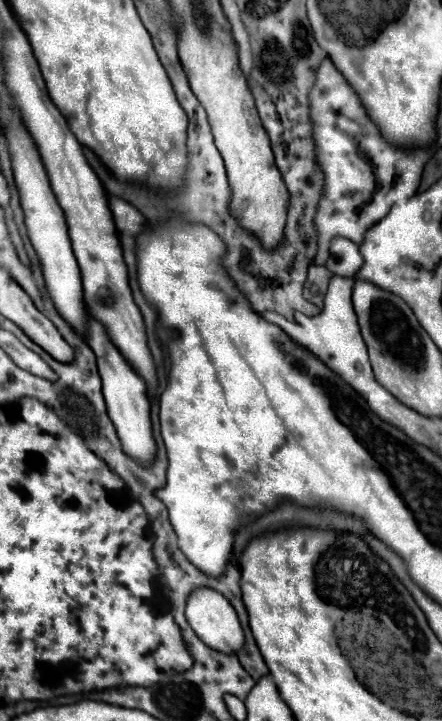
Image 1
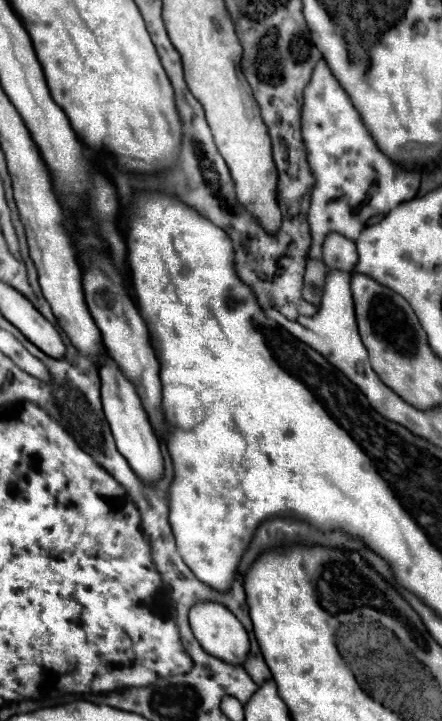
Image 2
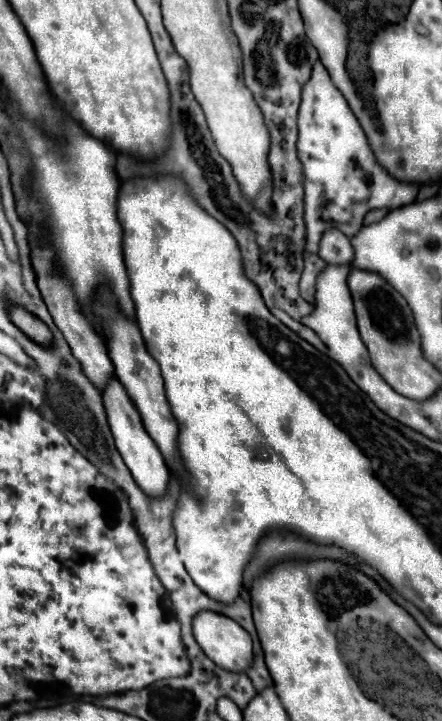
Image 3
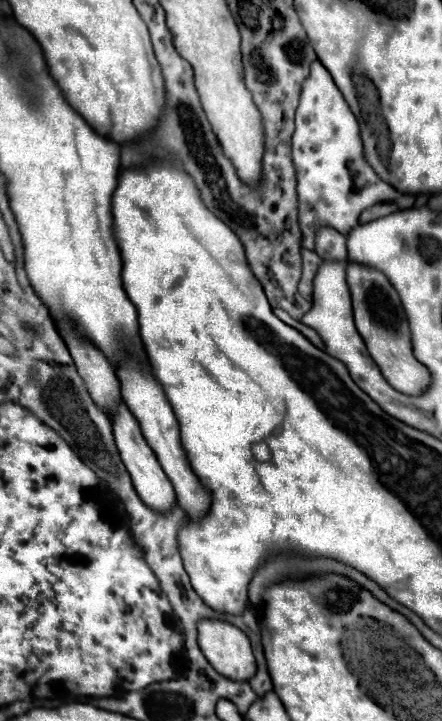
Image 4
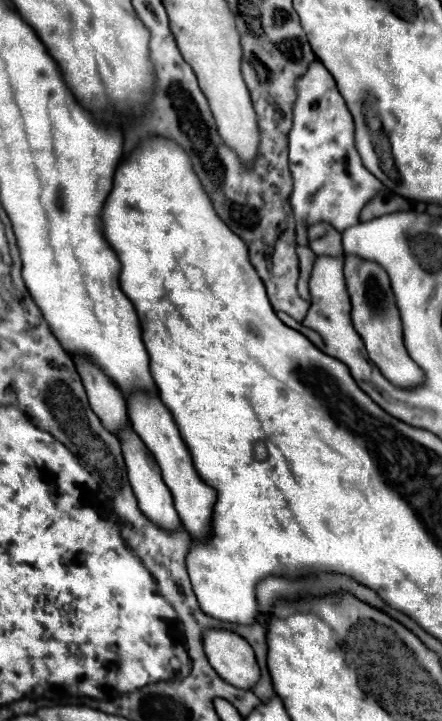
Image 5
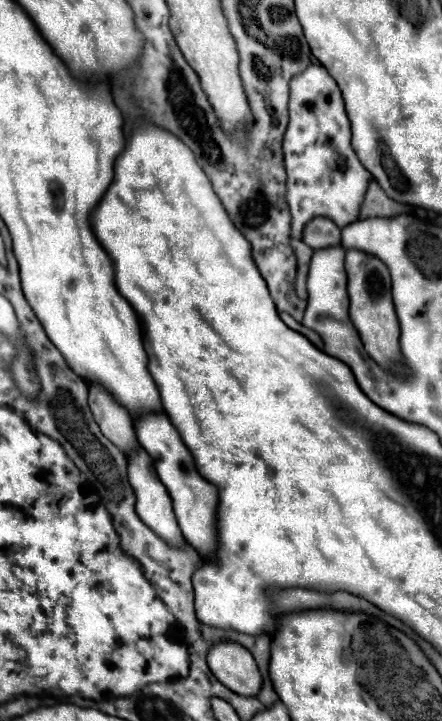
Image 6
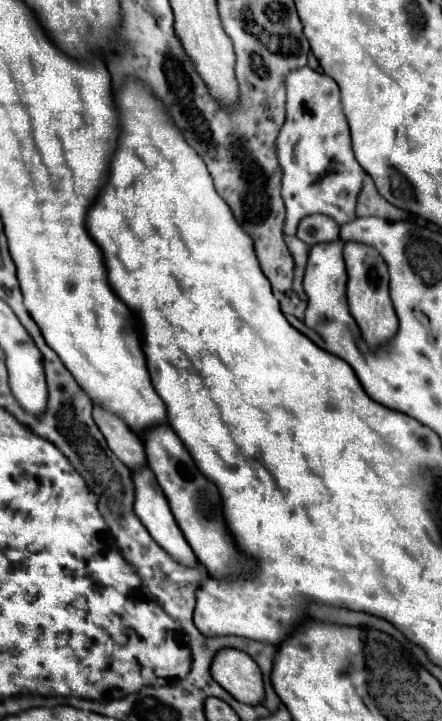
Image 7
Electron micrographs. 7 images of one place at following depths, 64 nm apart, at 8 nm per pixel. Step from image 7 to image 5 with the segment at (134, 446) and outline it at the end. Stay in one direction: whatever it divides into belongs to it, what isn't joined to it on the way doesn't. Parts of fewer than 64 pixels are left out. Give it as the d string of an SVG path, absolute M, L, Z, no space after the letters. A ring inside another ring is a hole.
M76 360L76 368L88 392L90 408L110 434L120 436L120 432L128 426L128 410L124 396L120 396L120 392L116 392L116 386L104 374L100 374L98 368L92 368L92 364Z

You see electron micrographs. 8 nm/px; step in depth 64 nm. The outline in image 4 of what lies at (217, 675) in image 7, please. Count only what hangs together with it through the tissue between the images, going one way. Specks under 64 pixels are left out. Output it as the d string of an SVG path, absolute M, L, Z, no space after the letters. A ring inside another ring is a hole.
M220 620L198 624L198 642L208 662L226 678L248 682L256 674L256 660L250 640L236 626Z

